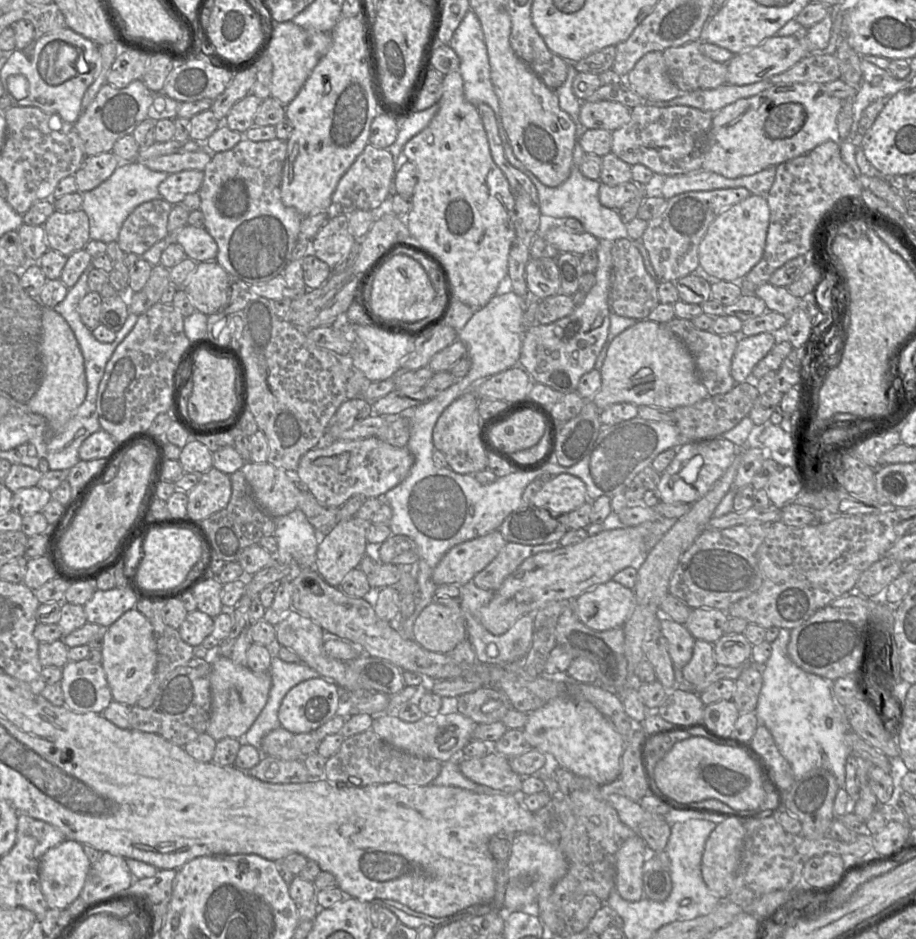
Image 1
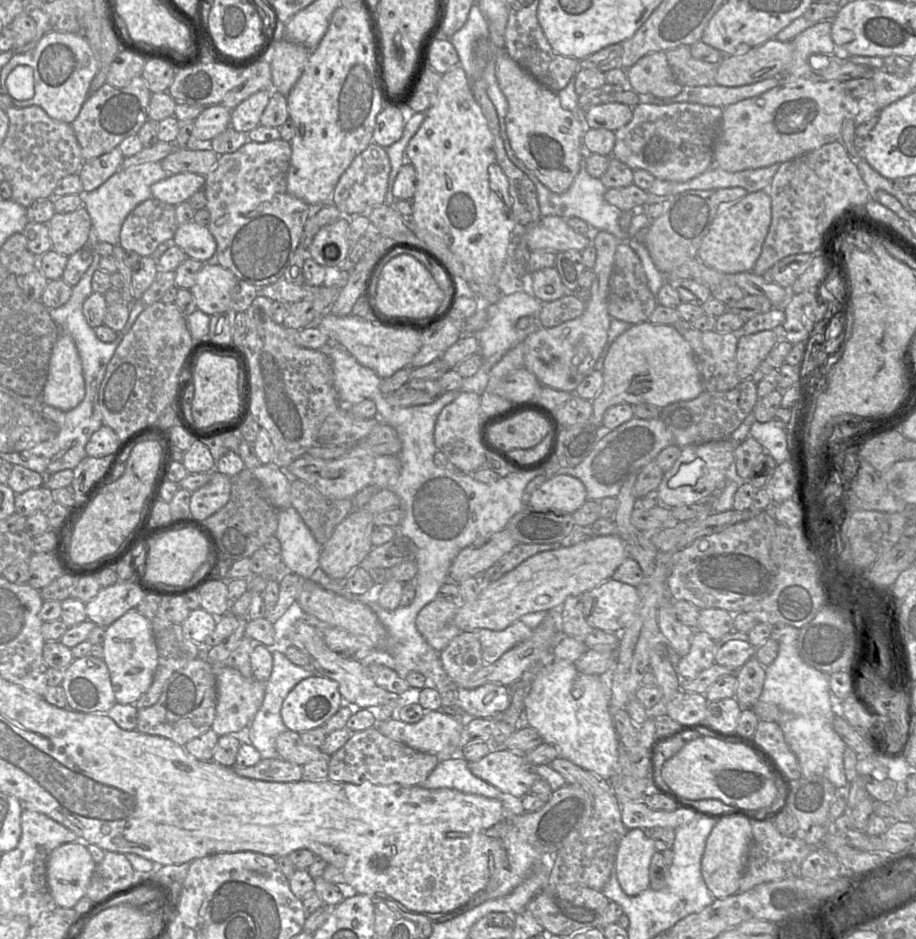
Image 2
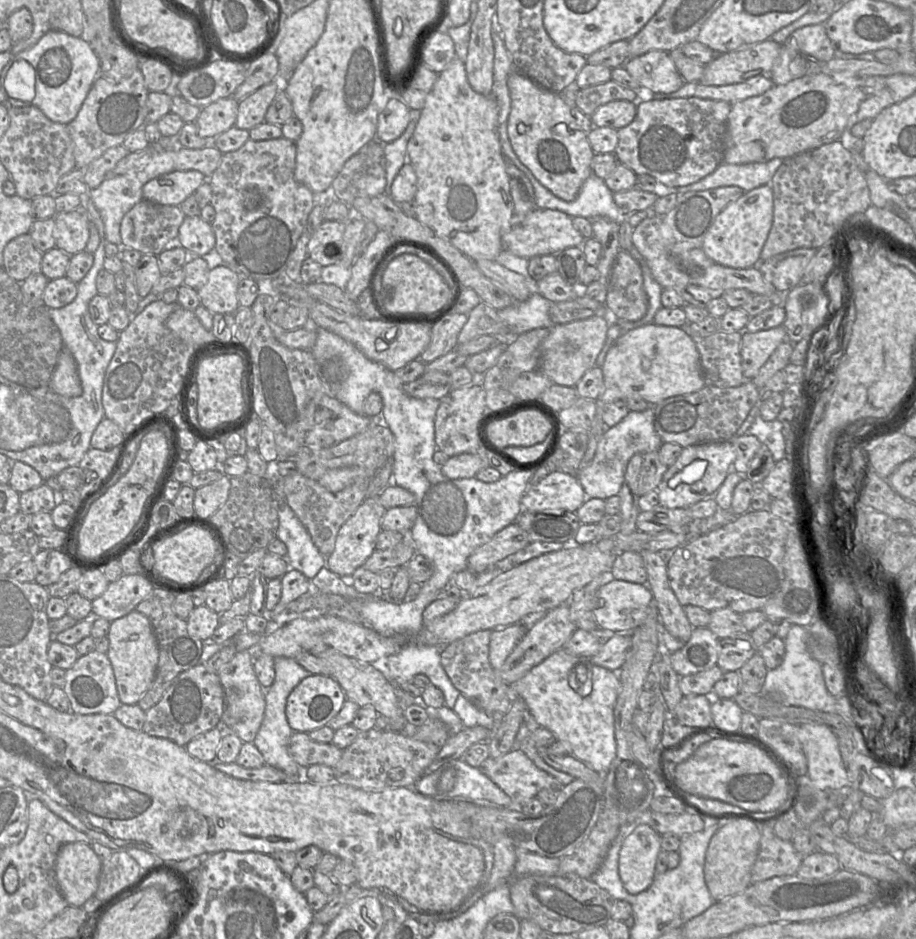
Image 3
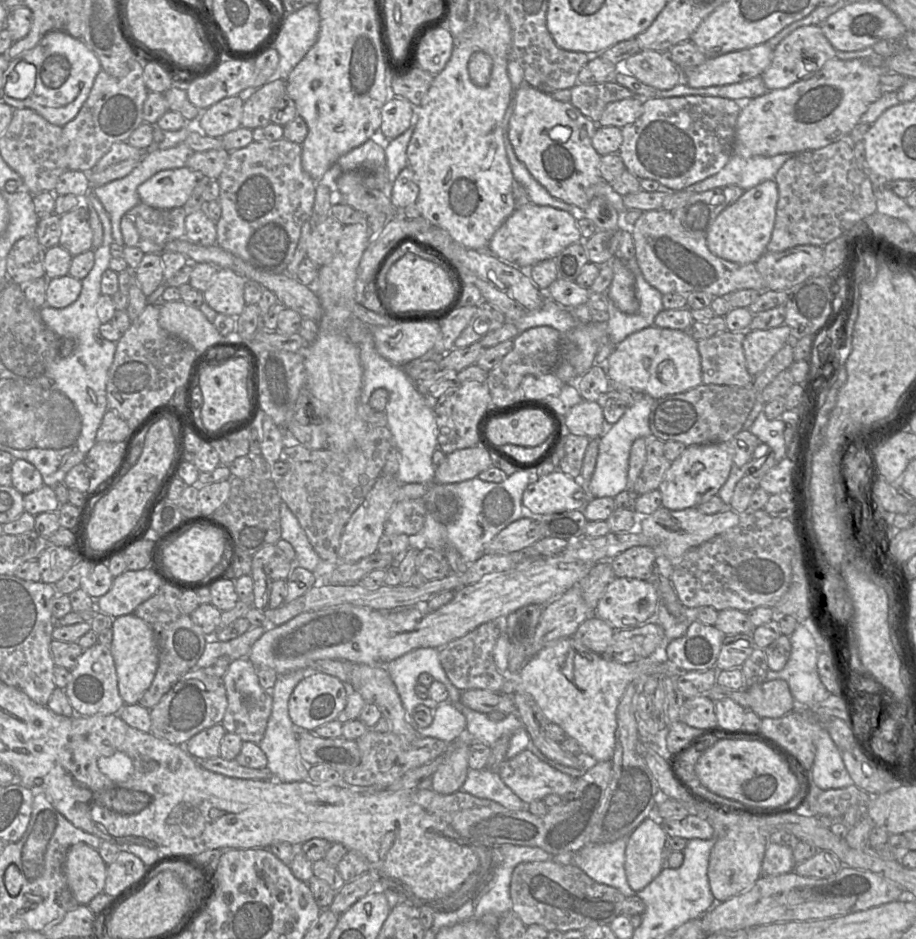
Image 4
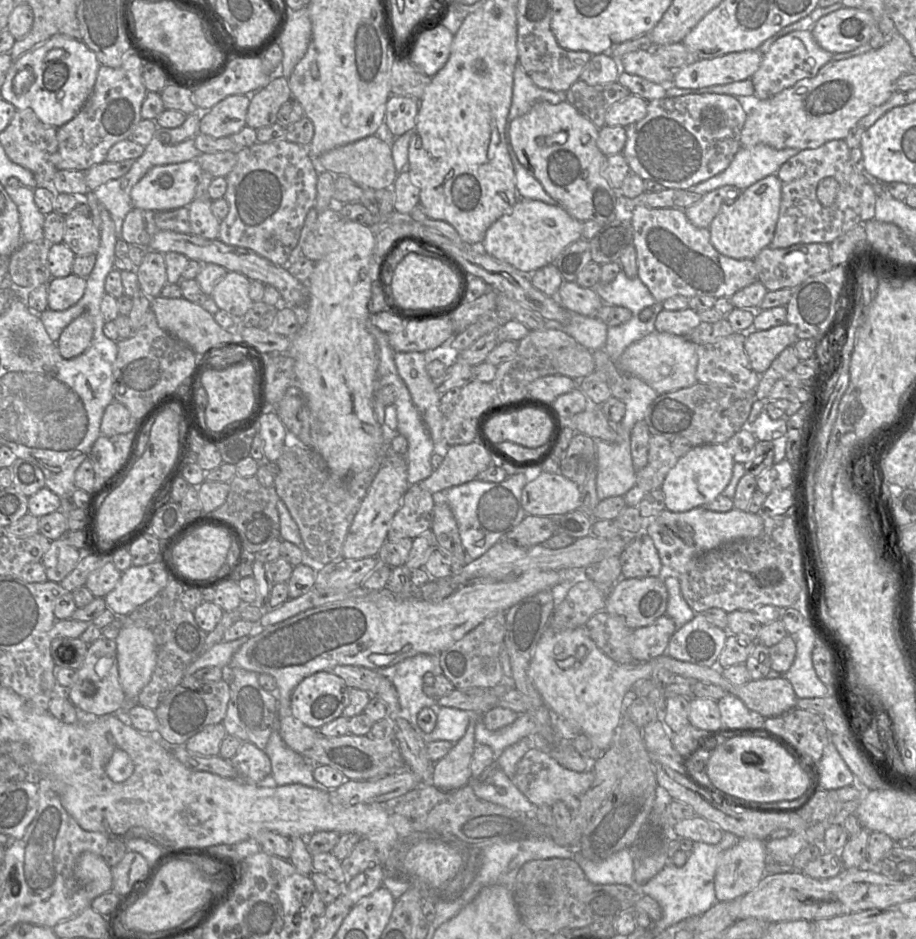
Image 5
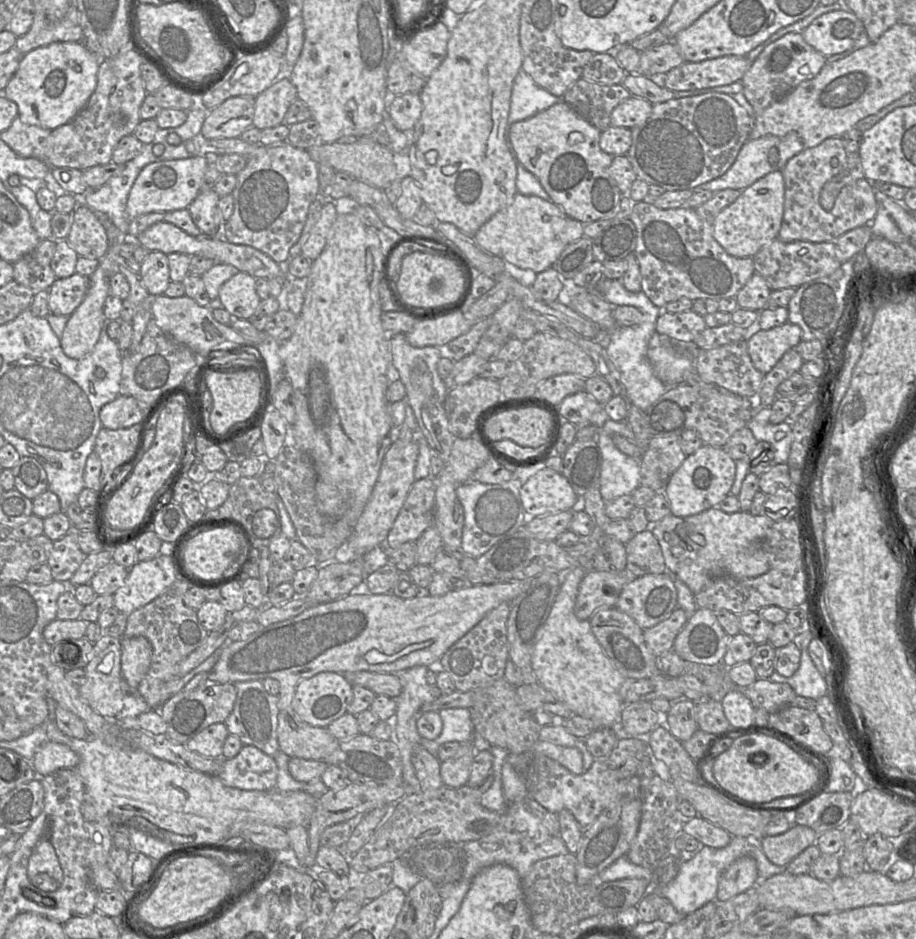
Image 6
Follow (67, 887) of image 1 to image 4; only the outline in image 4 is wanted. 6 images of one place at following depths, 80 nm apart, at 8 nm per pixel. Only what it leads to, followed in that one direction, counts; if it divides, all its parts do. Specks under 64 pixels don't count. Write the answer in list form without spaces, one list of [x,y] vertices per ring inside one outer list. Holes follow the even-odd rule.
[[[85,843],[73,845],[64,861],[64,872],[78,905],[87,905],[104,891],[107,866],[98,851]]]

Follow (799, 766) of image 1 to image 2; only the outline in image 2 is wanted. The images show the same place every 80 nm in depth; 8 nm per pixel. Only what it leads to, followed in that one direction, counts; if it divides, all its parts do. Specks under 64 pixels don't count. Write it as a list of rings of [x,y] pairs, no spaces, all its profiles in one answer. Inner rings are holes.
[[[793,626],[785,628],[785,634],[779,641],[779,652],[774,662],[765,667],[766,676],[759,700],[774,704],[781,708],[790,718],[778,723],[783,731],[785,740],[796,755],[802,777],[820,775],[827,778],[837,789],[844,792],[847,789],[843,754],[847,747],[833,728],[833,719],[837,714],[837,702],[829,688],[829,676],[806,664],[797,649],[799,629]]]

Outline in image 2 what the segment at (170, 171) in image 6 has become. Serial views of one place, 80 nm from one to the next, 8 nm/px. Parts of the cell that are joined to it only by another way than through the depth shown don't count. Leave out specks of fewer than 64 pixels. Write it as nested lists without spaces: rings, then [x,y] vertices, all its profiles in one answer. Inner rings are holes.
[[[184,172],[170,175],[151,186],[151,198],[177,206],[202,190],[204,184],[205,176],[200,174]]]

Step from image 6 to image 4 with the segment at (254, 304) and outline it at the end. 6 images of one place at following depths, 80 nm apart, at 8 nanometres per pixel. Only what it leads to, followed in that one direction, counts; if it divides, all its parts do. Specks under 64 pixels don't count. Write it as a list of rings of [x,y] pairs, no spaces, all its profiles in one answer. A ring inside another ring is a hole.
[[[218,269],[213,281],[203,292],[204,302],[214,311],[236,318],[246,306],[244,286],[246,280],[230,269]]]

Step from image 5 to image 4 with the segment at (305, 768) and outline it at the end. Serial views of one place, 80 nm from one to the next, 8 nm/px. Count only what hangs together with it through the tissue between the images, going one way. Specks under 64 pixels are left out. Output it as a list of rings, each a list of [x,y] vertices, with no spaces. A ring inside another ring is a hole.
[[[299,669],[278,675],[272,694],[272,712],[268,719],[263,739],[258,746],[267,757],[267,767],[272,773],[273,779],[280,782],[308,782],[315,783],[309,776],[309,767],[304,763],[298,749],[298,733],[304,730],[295,726],[289,716],[288,702],[297,684],[309,673],[307,669]]]

